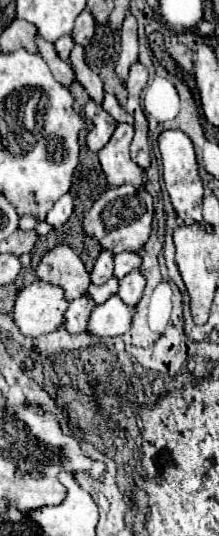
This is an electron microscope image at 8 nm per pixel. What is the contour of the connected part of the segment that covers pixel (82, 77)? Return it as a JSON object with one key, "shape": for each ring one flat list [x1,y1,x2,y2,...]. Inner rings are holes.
{"shape":[[76,45,70,53,70,65,74,69,74,77,76,81,86,89,86,93,90,95,90,99,94,103,102,103,104,97,104,89,102,89,102,79,90,71,90,67,84,61,84,49,80,45]]}

